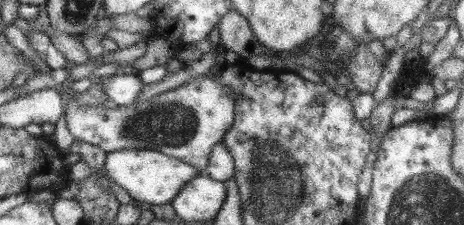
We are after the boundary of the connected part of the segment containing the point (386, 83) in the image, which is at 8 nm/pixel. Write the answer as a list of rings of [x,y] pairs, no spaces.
[[[419,33],[411,35],[402,47],[389,52],[389,56],[385,59],[381,76],[378,78],[375,90],[372,92],[375,105],[379,104],[390,93],[397,77],[400,76],[400,72],[404,72],[403,63],[405,62],[405,51],[413,48],[413,46],[419,43],[419,40]]]

